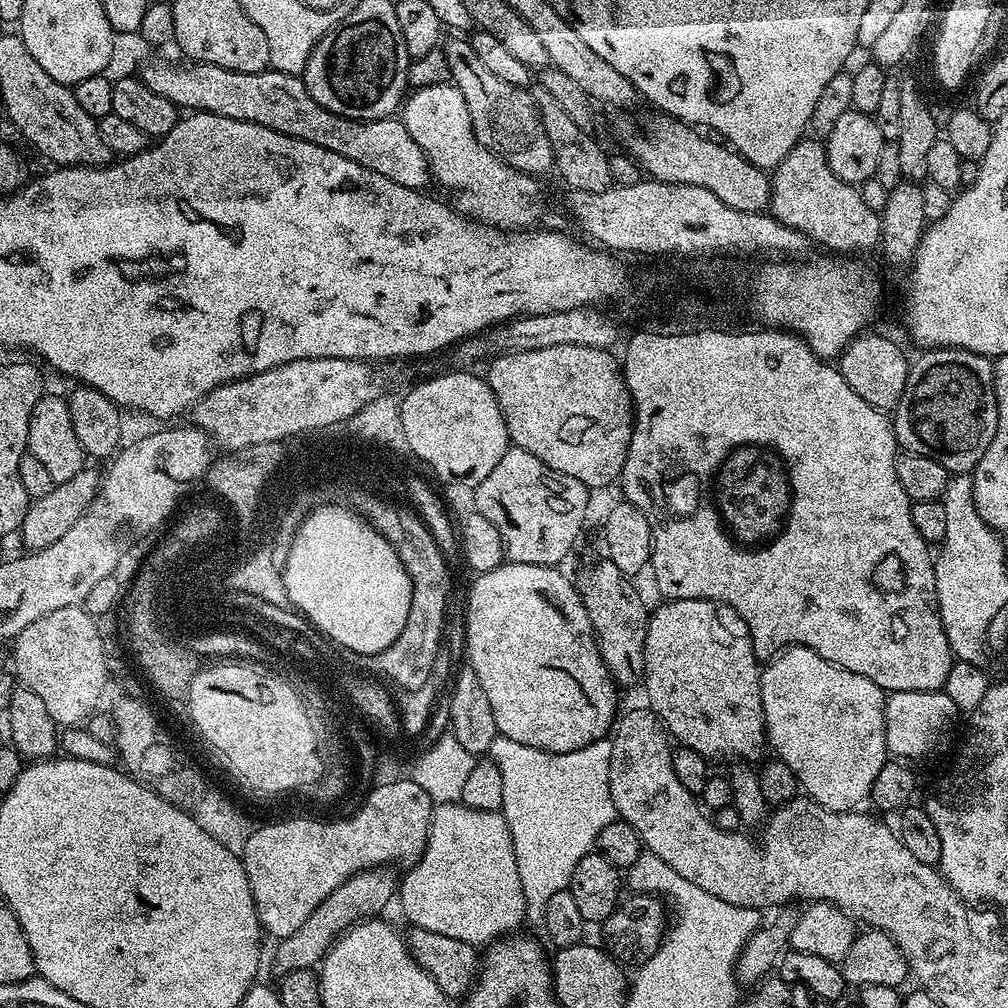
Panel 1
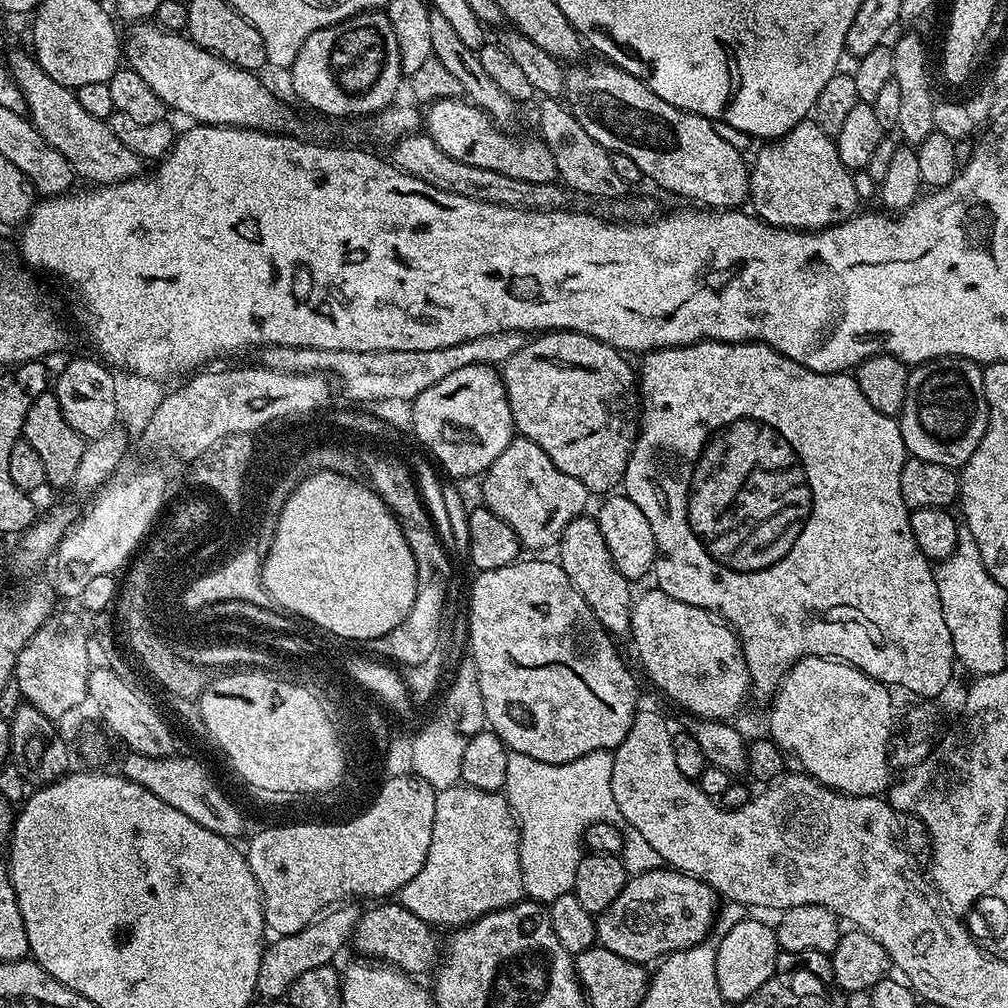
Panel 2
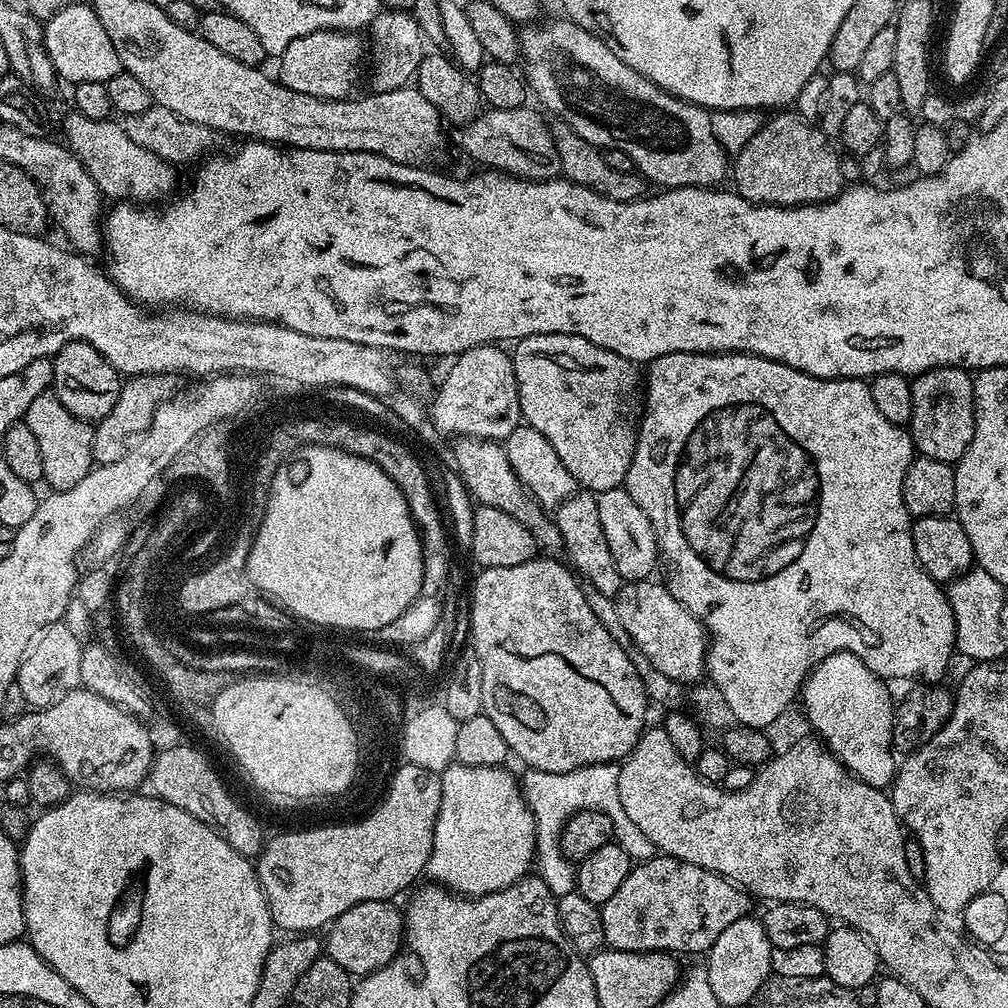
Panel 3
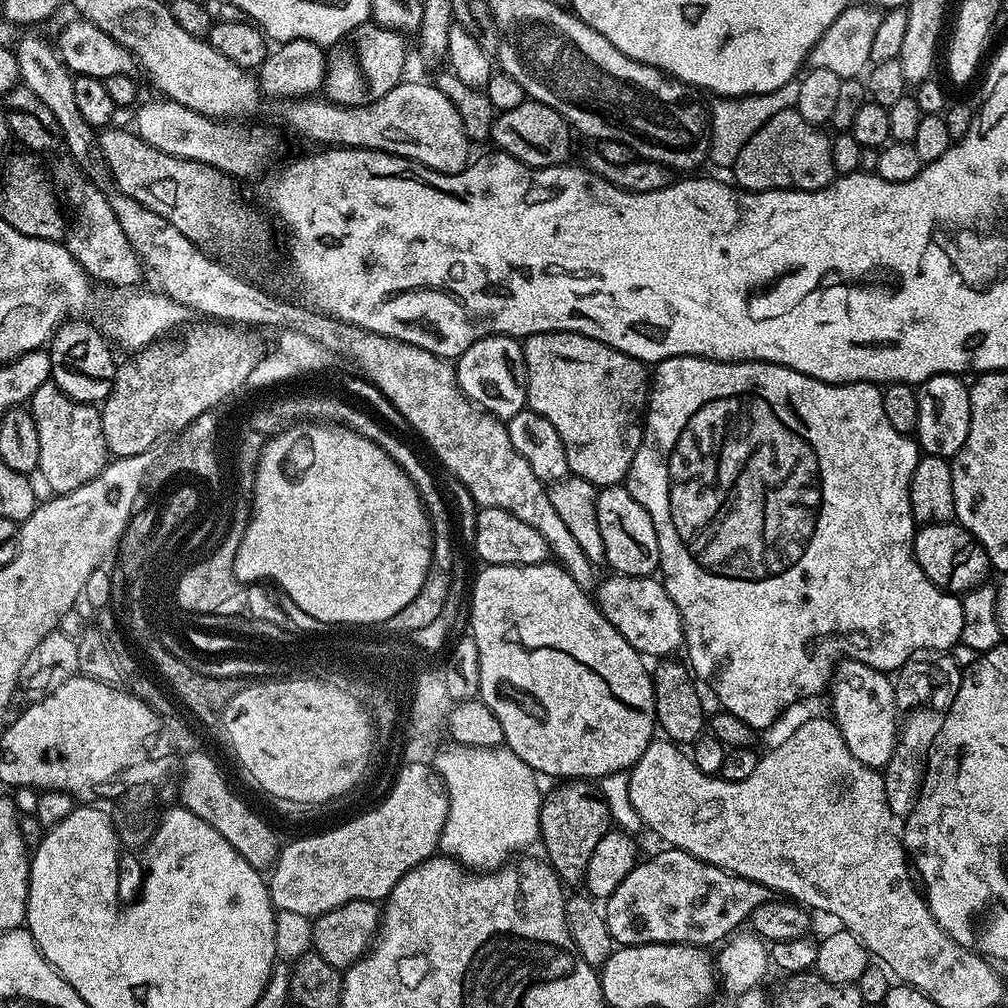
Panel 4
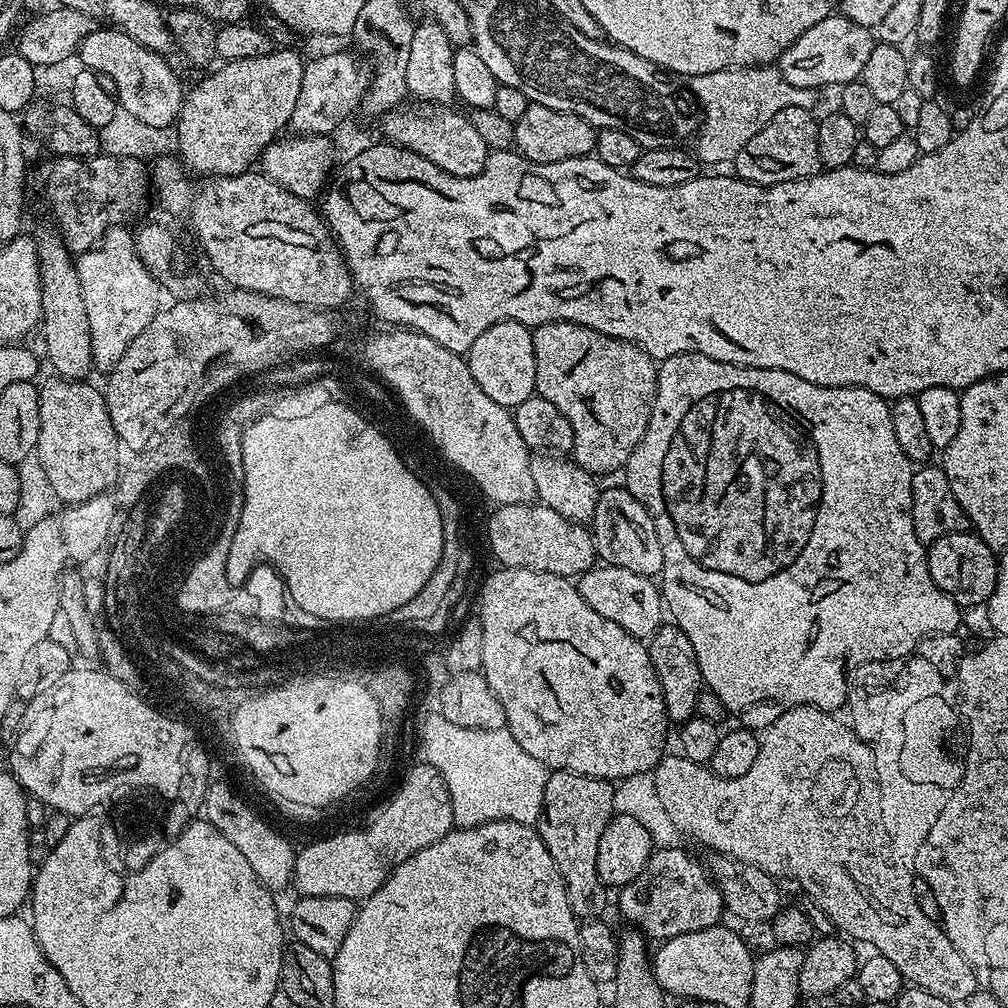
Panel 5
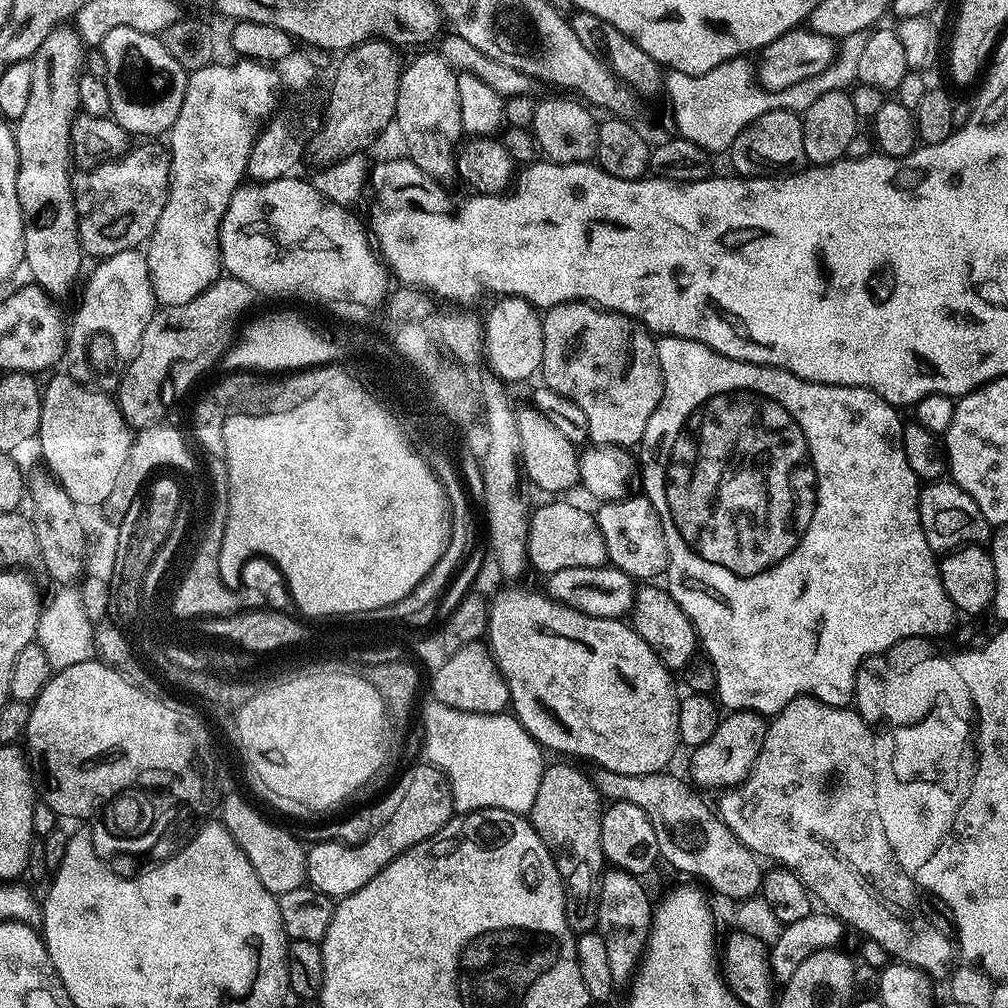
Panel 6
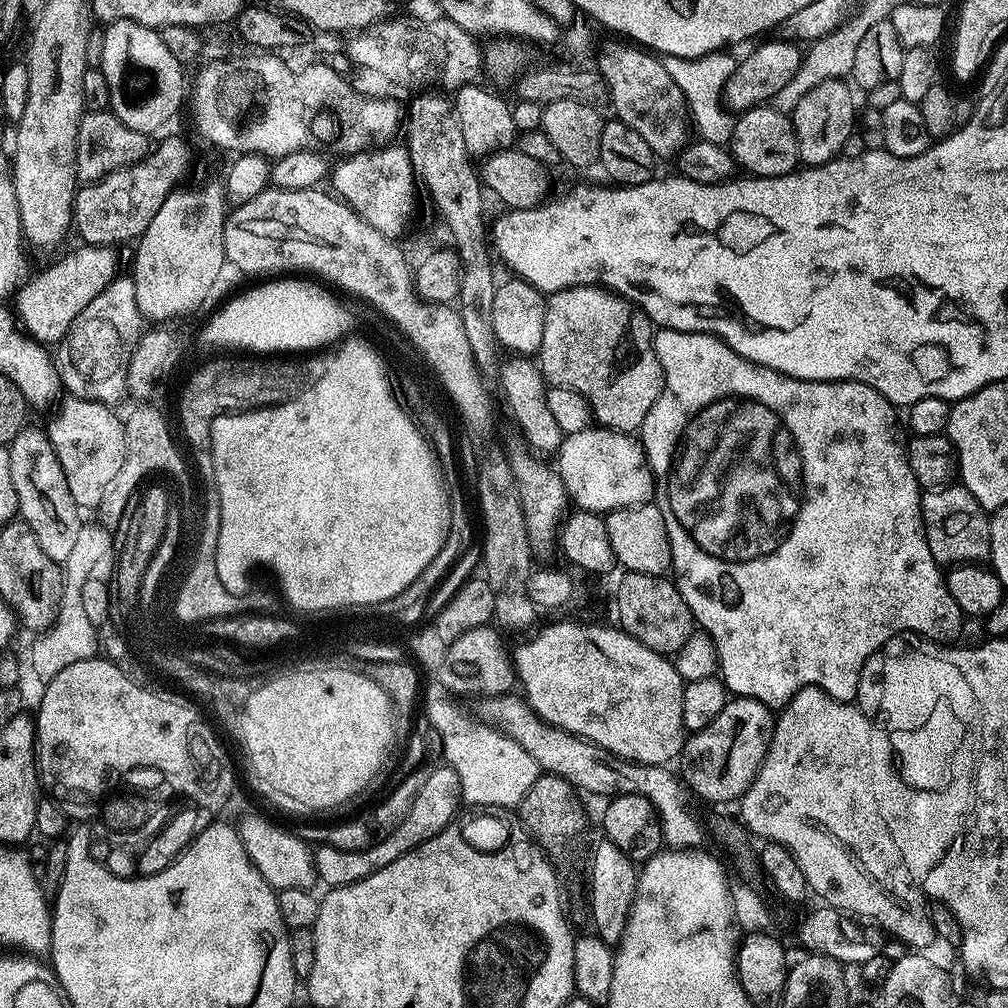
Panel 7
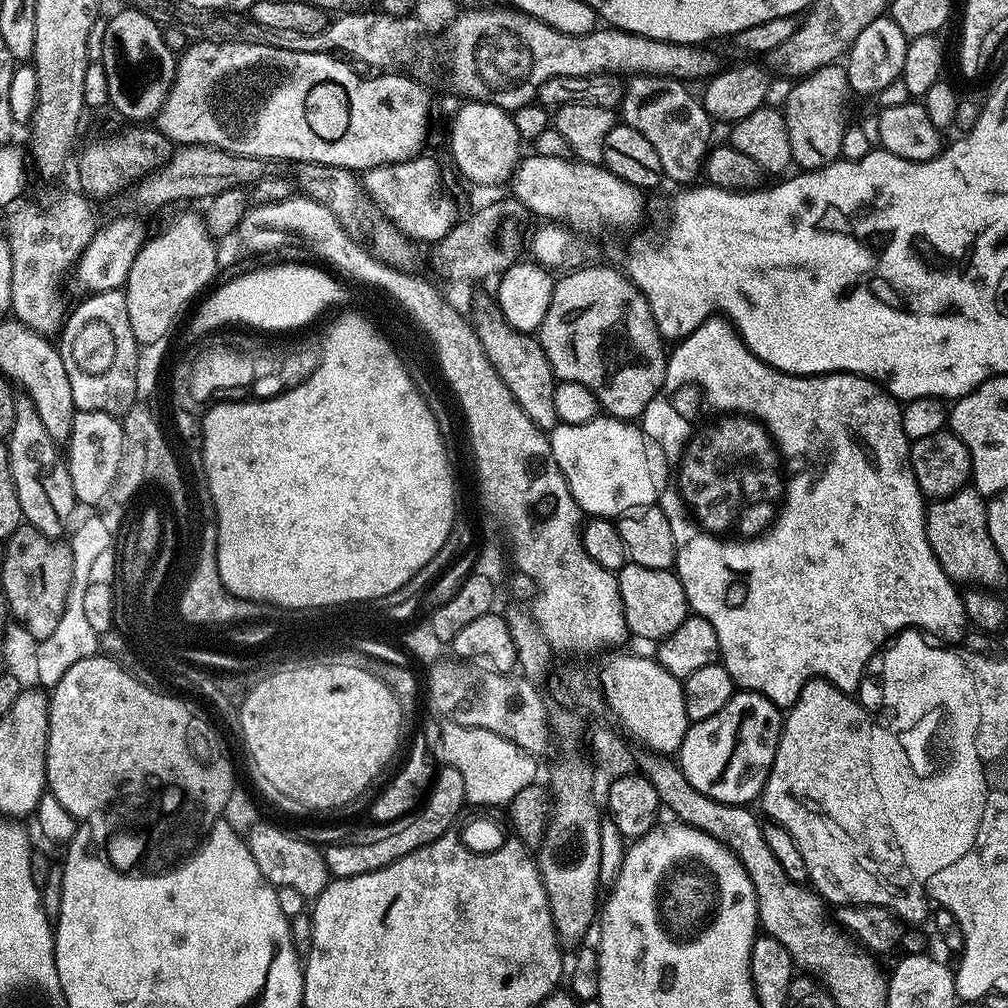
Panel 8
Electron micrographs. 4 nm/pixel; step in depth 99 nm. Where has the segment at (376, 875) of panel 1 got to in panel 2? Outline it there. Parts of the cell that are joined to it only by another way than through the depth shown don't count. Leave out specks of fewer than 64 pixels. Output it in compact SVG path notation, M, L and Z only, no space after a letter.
M344 902L333 907L327 914L321 915L312 921L298 934L289 936L276 936L275 939L265 947L260 956L258 966L258 982L256 983L256 996L265 996L268 1000L276 1000L287 997L290 986L306 970L314 970L323 964L332 964L335 961L336 951L340 944L346 944L351 937L353 929L360 921L361 905L356 902Z

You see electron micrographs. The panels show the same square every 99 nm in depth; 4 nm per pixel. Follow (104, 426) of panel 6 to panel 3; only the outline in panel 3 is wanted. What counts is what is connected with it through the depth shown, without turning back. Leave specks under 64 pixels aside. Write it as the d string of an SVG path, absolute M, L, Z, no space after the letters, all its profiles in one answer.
M55 391L38 394L38 398L30 402L30 410L26 410L23 423L28 424L34 438L38 438L38 446L42 450L43 483L49 484L48 488L52 492L70 490L93 469L93 425L70 414L70 410L66 410L66 406L62 406L62 402L56 397Z

